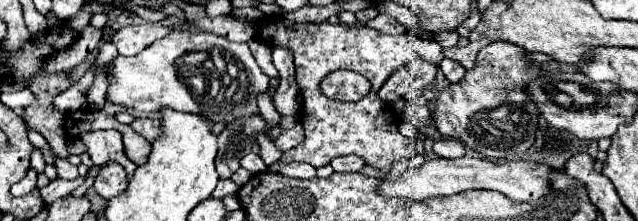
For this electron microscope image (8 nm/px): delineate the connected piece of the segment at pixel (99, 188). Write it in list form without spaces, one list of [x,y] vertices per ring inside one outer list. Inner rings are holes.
[[[108,162],[108,164],[100,170],[98,178],[94,180],[94,190],[96,190],[96,194],[102,196],[102,198],[106,198],[106,200],[118,196],[118,194],[124,192],[126,188],[128,188],[126,170],[124,170],[120,164],[116,164],[116,162]]]

